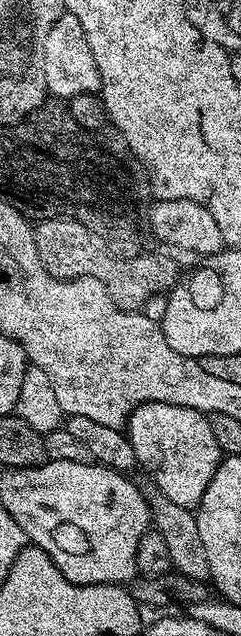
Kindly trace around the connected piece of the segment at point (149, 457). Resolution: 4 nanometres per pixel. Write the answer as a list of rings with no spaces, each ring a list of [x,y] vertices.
[[[146,403],[127,419],[125,434],[133,447],[136,464],[142,467],[143,463],[158,494],[173,501],[173,505],[194,511],[225,455],[217,445],[217,437],[213,437],[210,418],[202,411],[181,405]]]

